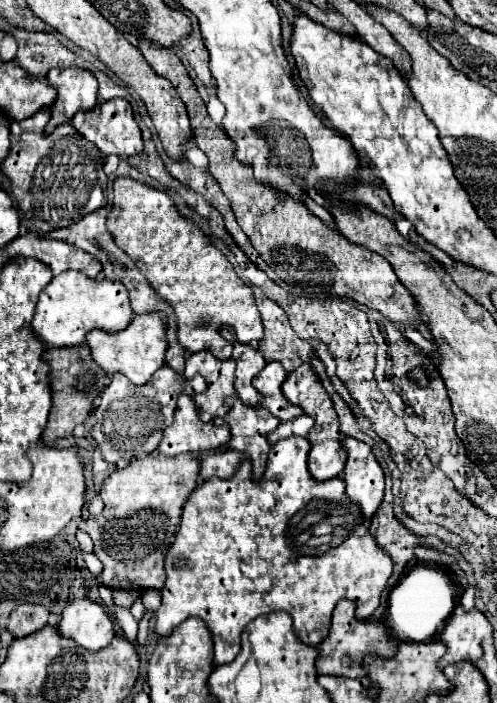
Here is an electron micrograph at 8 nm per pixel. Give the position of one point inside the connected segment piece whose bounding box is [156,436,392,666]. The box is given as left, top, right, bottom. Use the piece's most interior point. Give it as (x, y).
(244, 548)

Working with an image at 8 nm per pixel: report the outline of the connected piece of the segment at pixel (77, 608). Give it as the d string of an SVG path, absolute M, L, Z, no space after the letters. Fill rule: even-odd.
M72 600L60 620L60 632L86 650L106 648L114 638L114 624L104 606L94 600Z

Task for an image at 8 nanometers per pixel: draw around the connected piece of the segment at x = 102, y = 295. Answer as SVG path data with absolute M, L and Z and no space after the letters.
M68 270L52 278L52 282L40 292L40 300L36 304L36 314L32 320L34 334L46 346L76 346L84 342L90 330L108 330L120 332L134 318L128 290L122 282L114 282L104 278L102 274L90 278L76 270Z

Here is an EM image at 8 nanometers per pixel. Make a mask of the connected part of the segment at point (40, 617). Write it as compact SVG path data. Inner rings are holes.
M20 604L10 614L8 630L14 634L14 638L34 634L36 630L48 624L48 616L50 612L40 604Z

